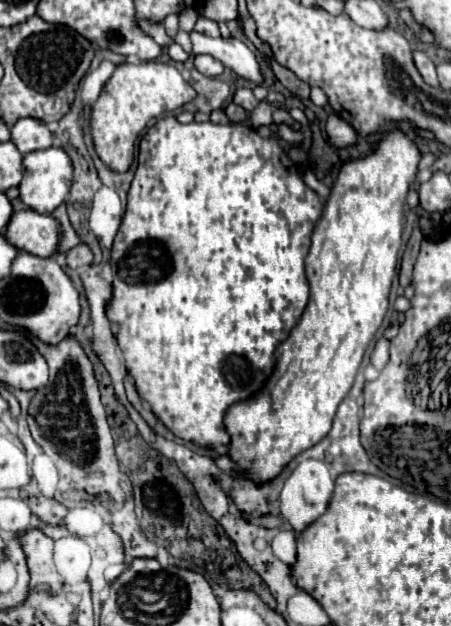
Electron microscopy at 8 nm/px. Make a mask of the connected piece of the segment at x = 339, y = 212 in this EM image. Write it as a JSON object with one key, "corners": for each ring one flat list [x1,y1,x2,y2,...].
{"corners":[[390,132,384,140,380,140,374,154,342,166,324,206,324,214,314,228,312,246,306,256,310,300,304,314,290,332,288,340,276,348,276,368,268,378,268,384,264,384,264,388,260,388,252,400,232,404,224,416,224,426,230,434,228,456,236,462,244,478,256,480,256,484,274,480,294,456,314,446,330,432,336,408,350,392,362,356,388,310,388,292,394,278,404,228,406,194,416,182,418,162,420,152,416,144,402,132]]}

